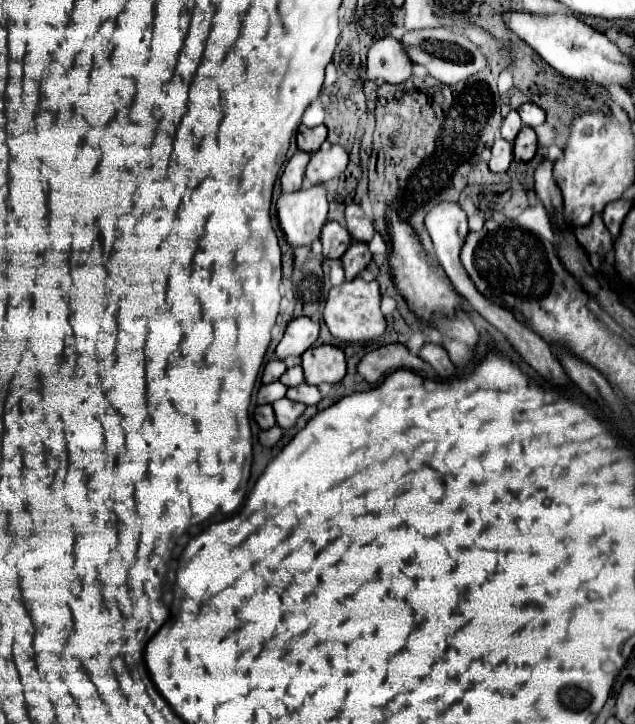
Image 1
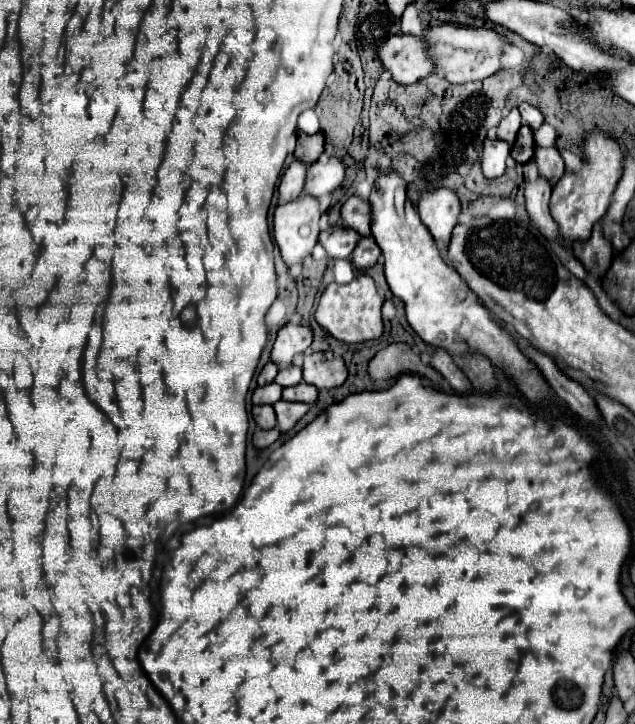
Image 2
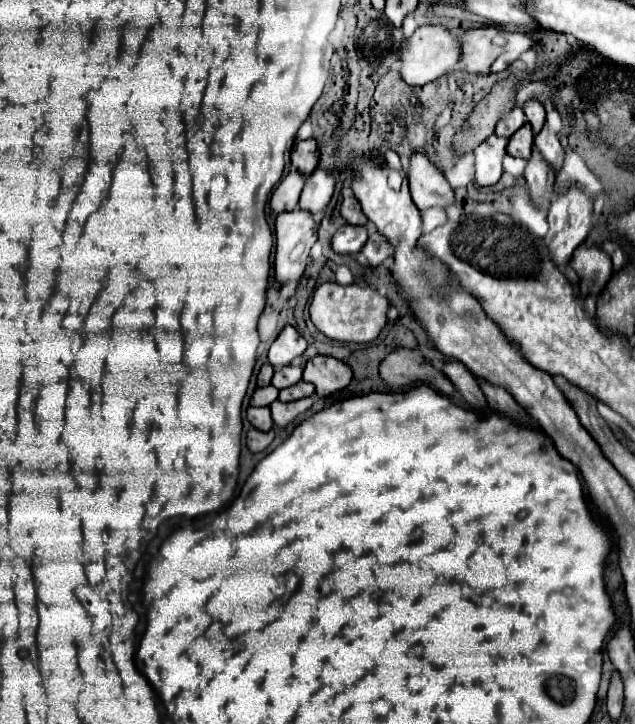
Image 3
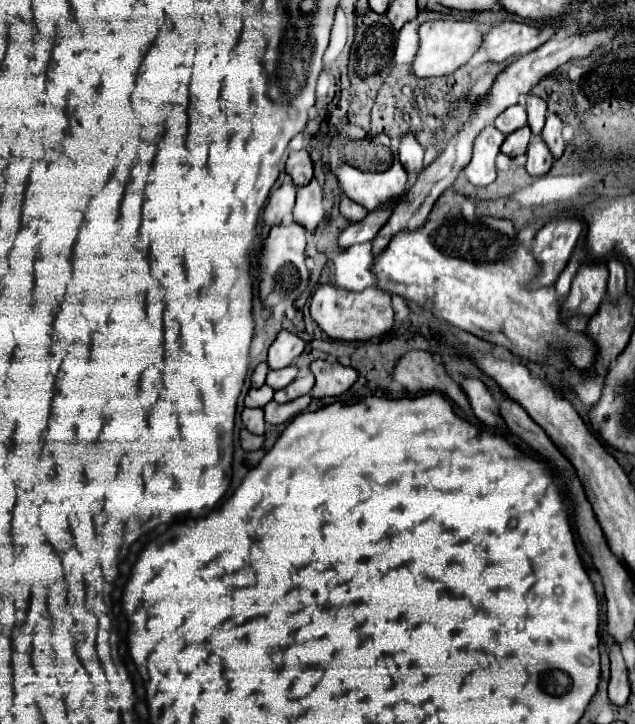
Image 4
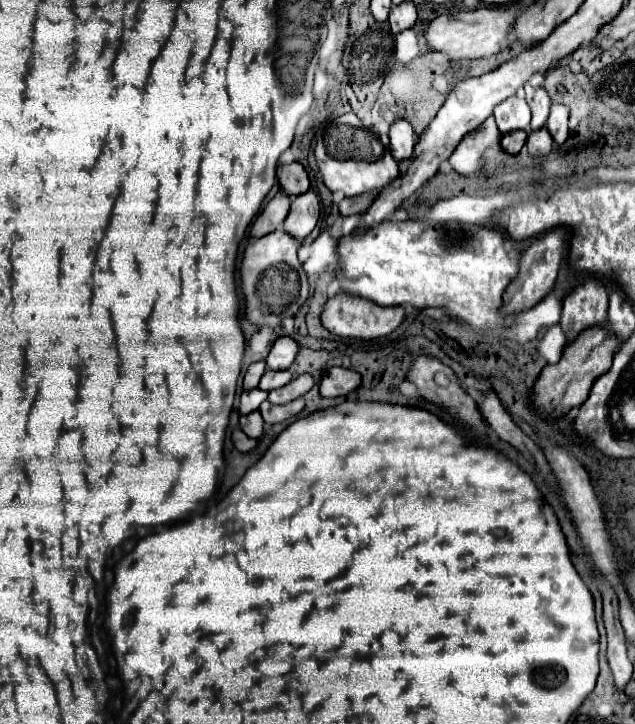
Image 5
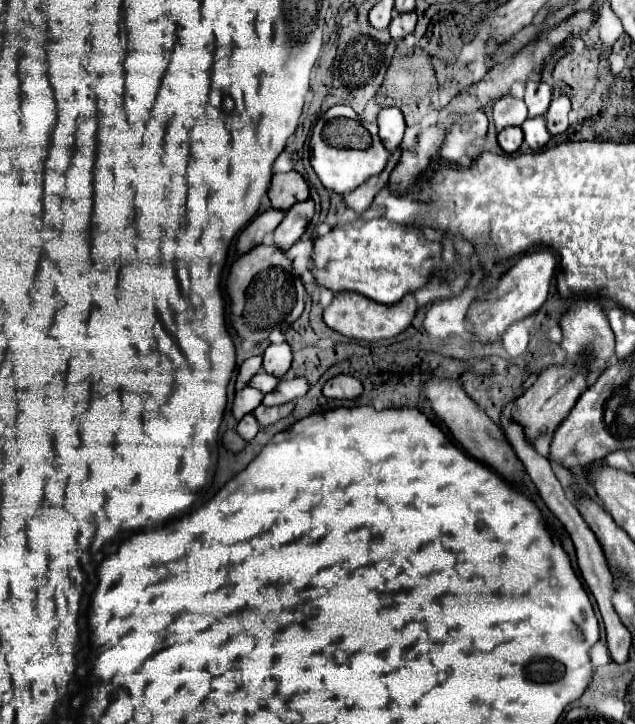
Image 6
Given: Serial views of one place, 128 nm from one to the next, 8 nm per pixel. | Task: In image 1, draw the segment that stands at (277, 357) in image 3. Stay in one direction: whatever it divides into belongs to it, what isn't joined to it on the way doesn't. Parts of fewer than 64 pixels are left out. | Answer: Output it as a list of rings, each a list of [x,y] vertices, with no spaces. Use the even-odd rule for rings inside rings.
[[[308,316],[294,318],[288,324],[284,338],[280,340],[280,344],[276,348],[276,356],[280,360],[284,360],[288,356],[302,356],[308,348],[312,348],[312,344],[318,338],[318,332],[320,332],[320,326],[312,318],[308,318]]]

